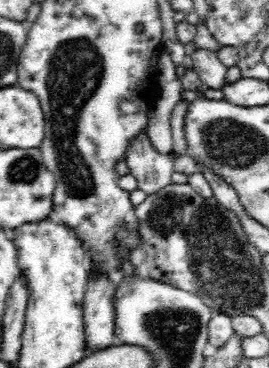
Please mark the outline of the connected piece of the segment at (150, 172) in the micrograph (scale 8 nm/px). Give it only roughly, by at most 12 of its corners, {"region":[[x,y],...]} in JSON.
{"region":[[148,128],[128,142],[124,161],[139,190],[172,184],[175,156],[155,150]]}

